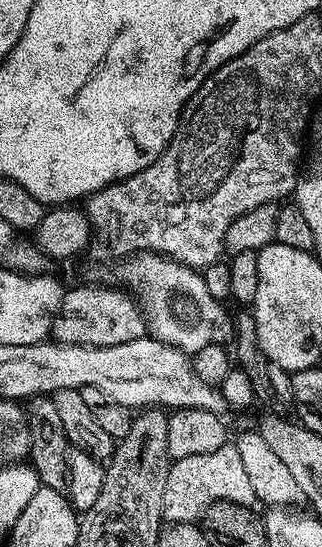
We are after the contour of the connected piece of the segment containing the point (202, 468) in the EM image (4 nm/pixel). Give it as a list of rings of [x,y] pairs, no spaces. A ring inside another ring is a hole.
[[[226,443],[219,451],[211,451],[207,455],[189,455],[187,459],[170,464],[167,483],[163,487],[163,518],[166,522],[174,525],[200,522],[208,508],[217,501],[245,506],[252,506],[257,501],[236,447]]]

